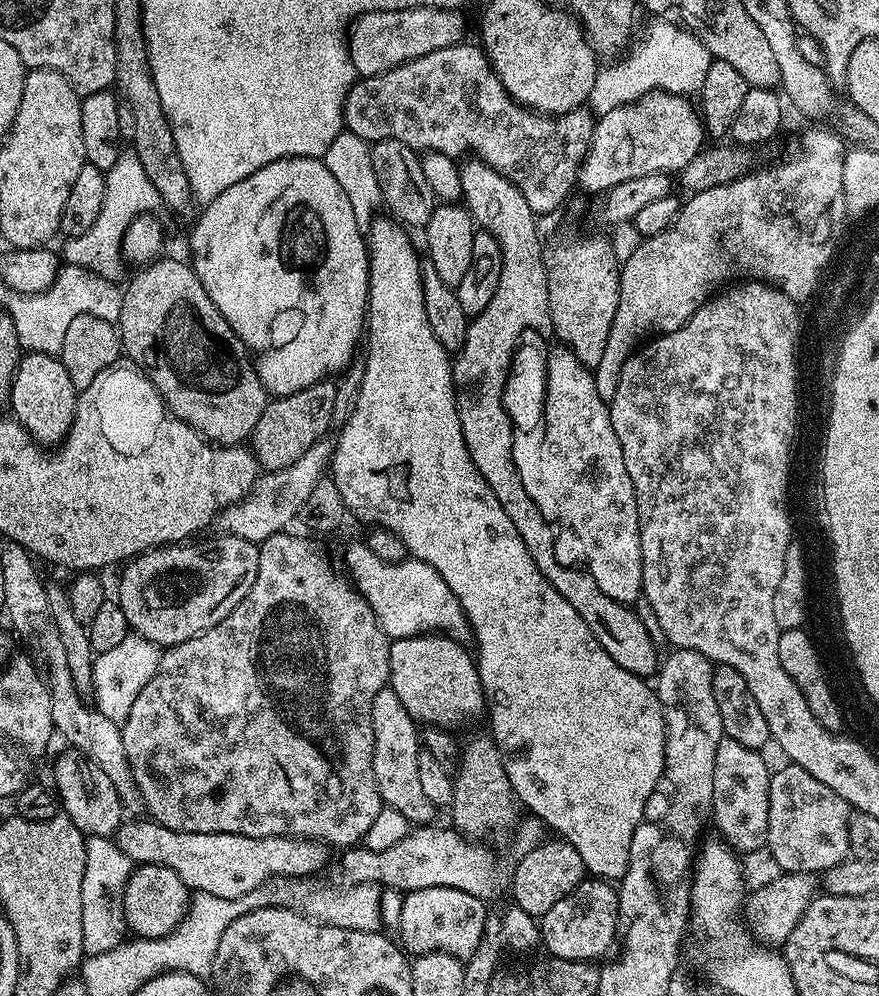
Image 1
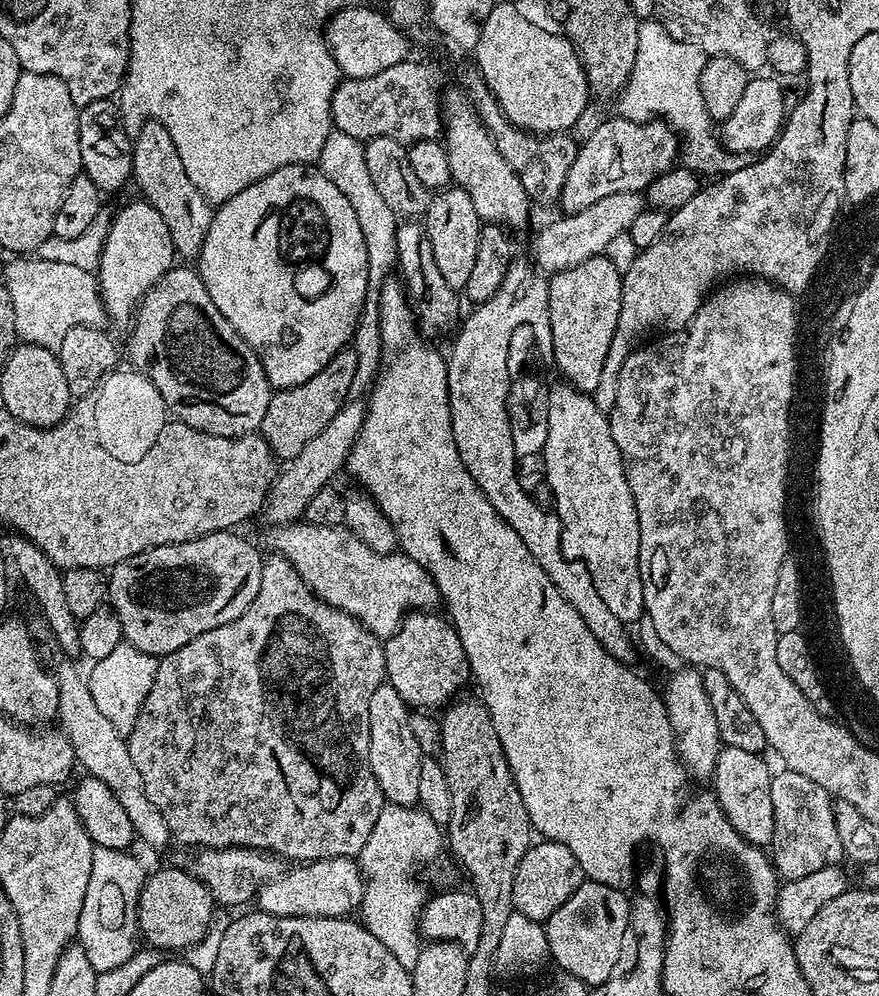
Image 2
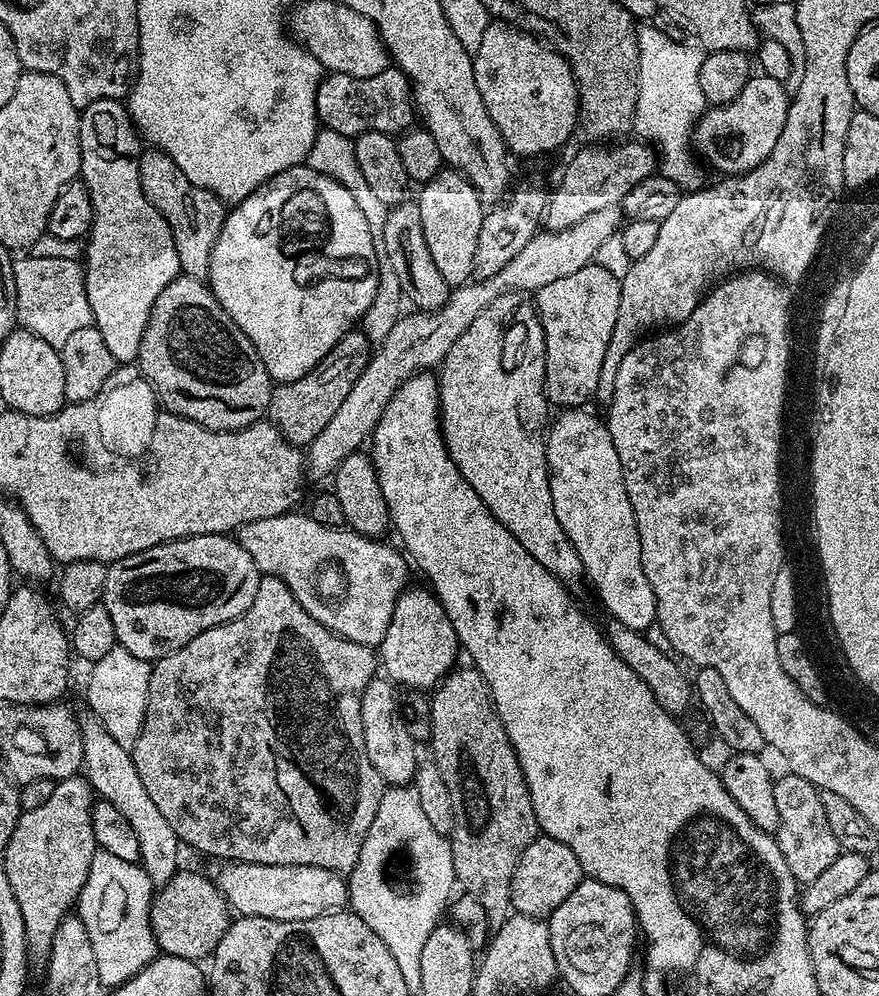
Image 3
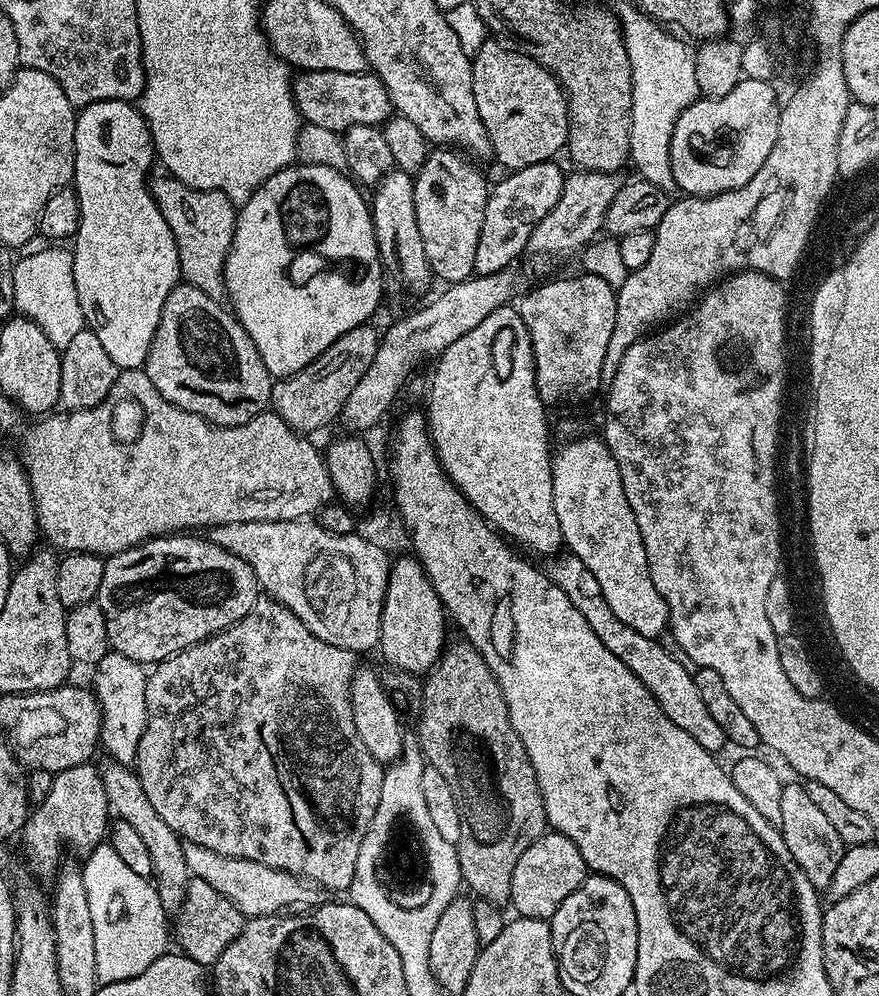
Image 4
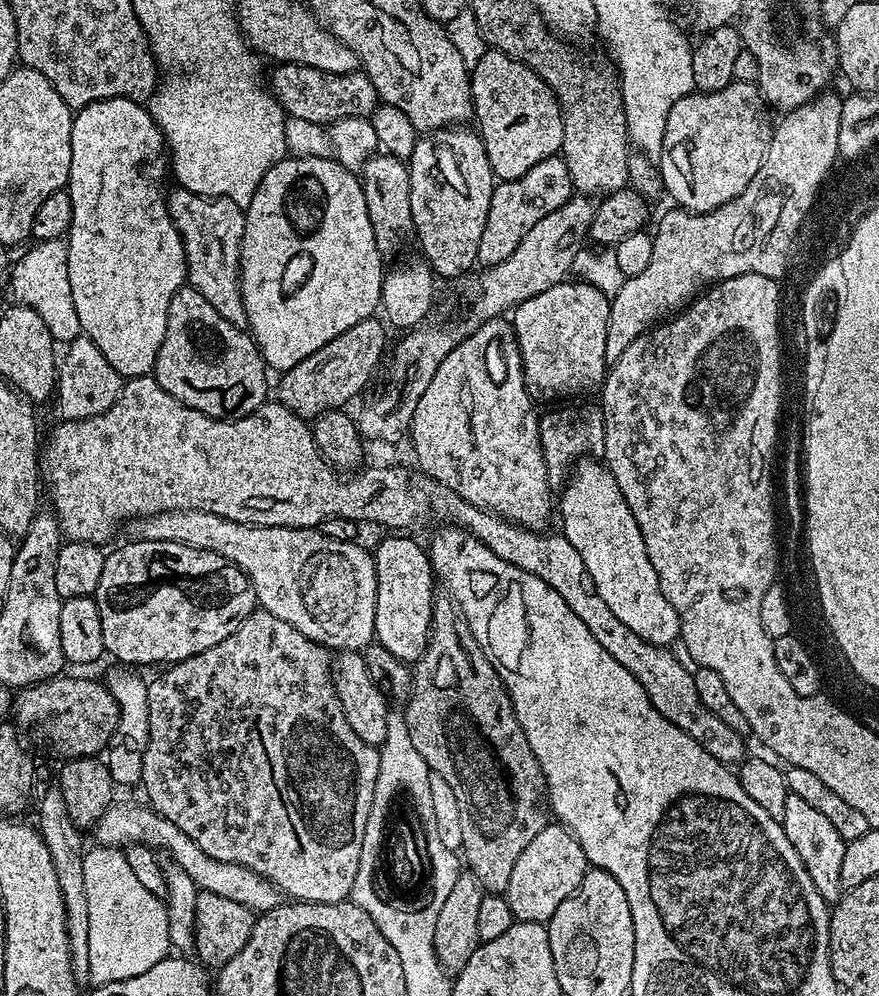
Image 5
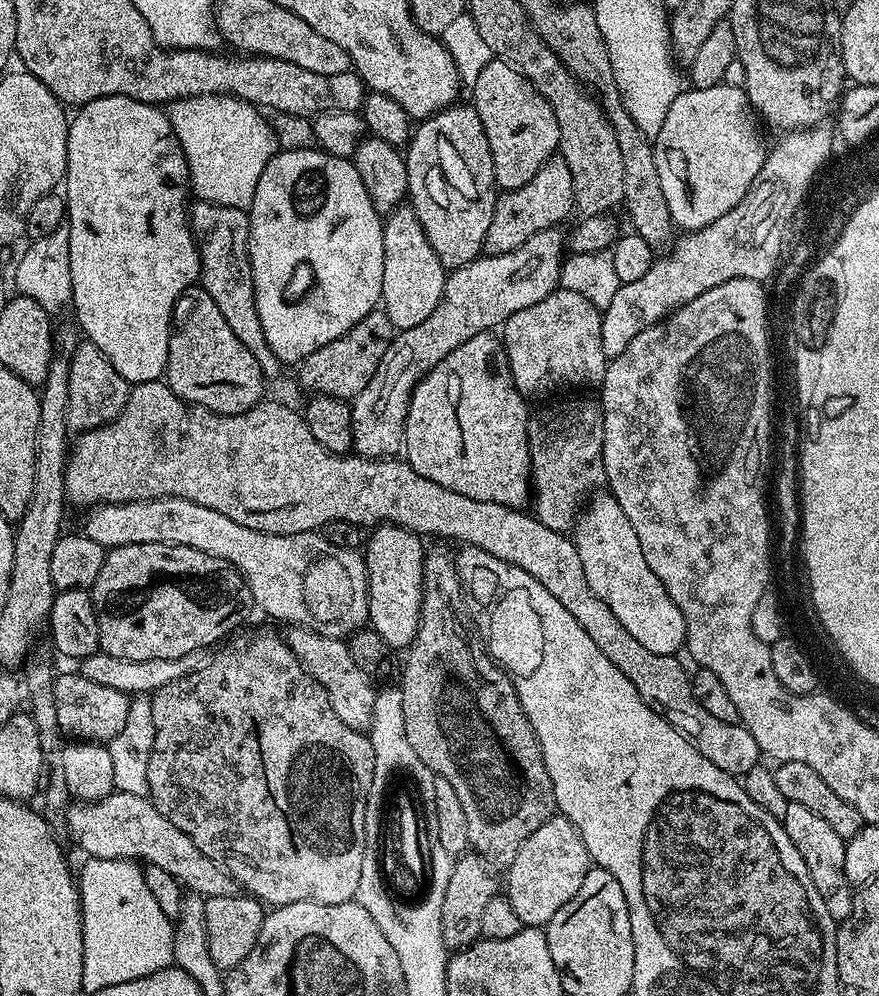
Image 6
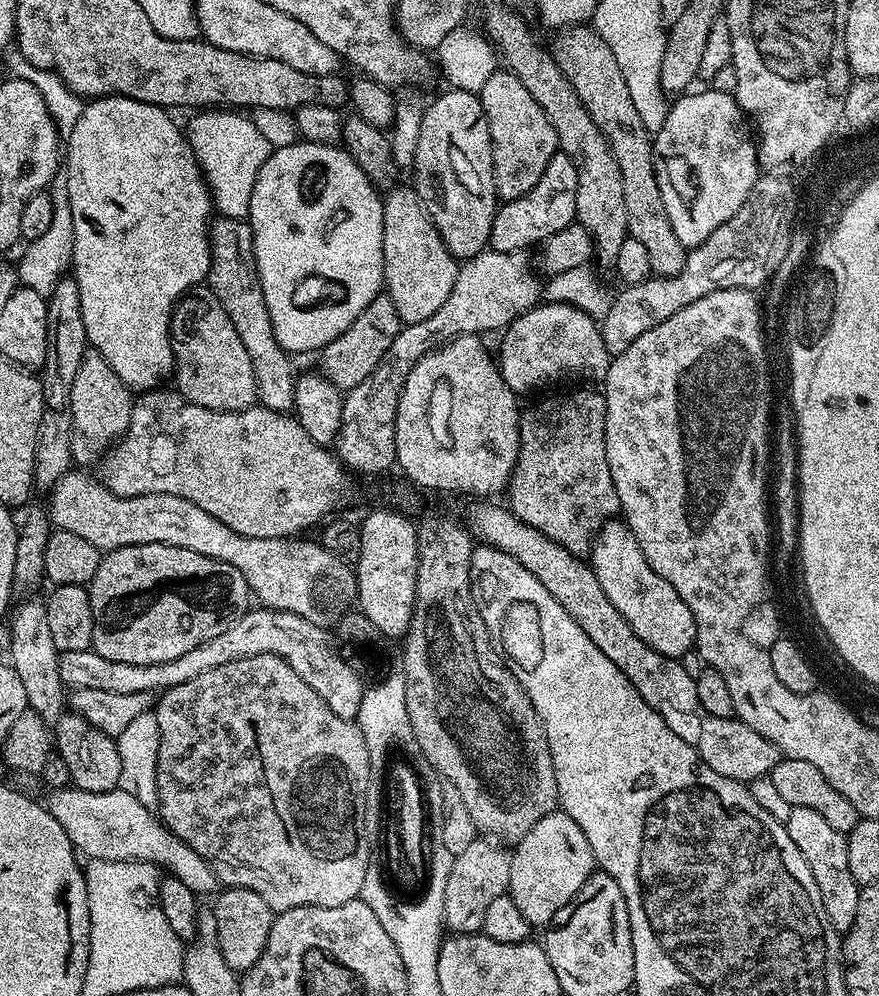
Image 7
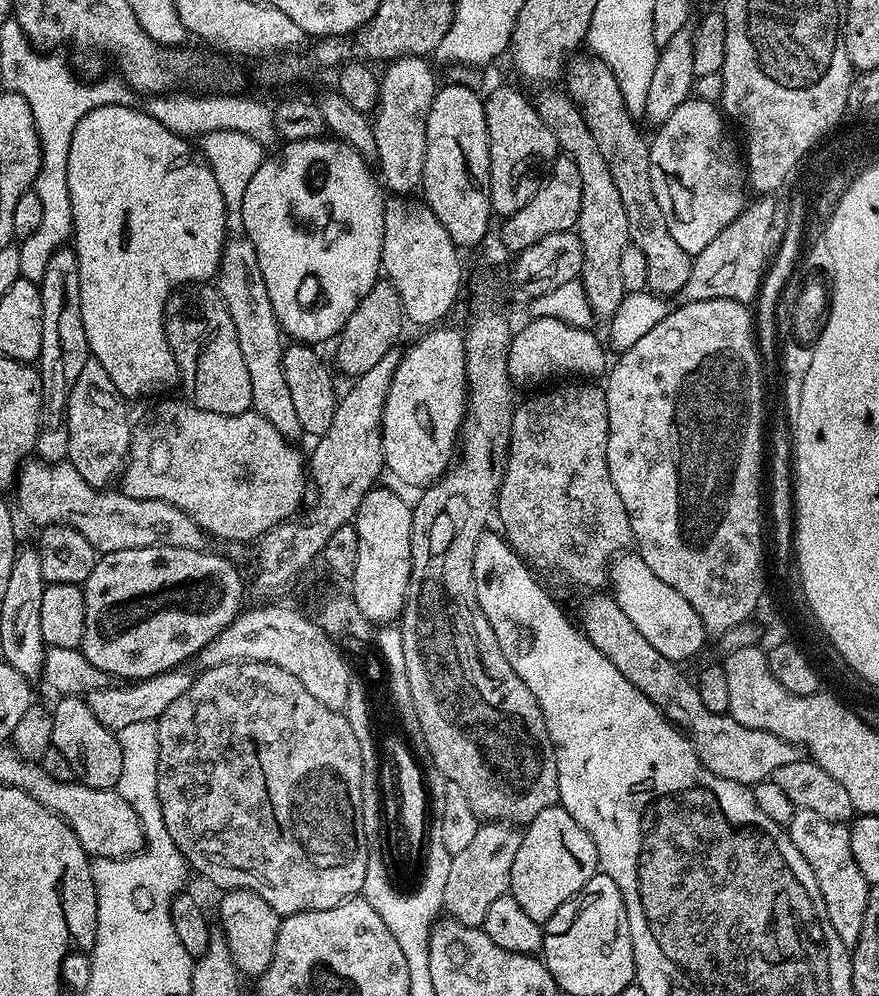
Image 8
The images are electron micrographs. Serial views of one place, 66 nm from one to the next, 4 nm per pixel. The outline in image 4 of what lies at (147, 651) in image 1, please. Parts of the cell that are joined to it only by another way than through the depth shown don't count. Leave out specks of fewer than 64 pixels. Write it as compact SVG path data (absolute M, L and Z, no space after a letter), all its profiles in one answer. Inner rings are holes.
M109 651L102 662L94 666L96 677L91 687L96 693L96 701L100 704L100 742L103 751L108 751L113 761L118 764L135 765L138 754L138 742L142 742L142 734L146 730L148 711L146 710L146 675L145 665L134 658L126 658L126 654Z

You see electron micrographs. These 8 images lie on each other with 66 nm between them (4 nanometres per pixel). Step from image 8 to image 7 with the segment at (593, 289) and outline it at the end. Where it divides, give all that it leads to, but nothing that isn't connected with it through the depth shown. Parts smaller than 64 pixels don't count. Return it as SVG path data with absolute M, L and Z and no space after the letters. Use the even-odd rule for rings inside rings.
M496 4L485 14L484 28L488 31L487 39L494 45L499 59L508 63L505 64L507 71L515 74L522 86L534 94L534 102L542 106L550 126L554 126L559 151L566 153L570 162L574 162L574 170L578 170L576 220L592 236L595 259L608 266L615 265L618 250L629 235L626 201L622 195L622 174L618 170L618 162L614 162L614 154L602 130L598 130L598 126L594 126L594 118L586 114L578 94L574 94L574 86L570 86L562 70L558 70L551 51L536 45L531 30L524 25L518 13Z

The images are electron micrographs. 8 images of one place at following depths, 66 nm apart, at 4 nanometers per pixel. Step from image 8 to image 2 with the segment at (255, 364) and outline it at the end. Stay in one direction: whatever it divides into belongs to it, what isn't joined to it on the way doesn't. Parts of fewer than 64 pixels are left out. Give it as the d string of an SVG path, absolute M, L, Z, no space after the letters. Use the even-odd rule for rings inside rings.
M148 118L139 125L140 133L135 133L132 142L132 174L131 179L136 180L140 187L139 195L148 201L149 206L162 214L162 222L166 222L166 230L170 230L172 246L177 257L185 256L185 261L192 262L197 259L206 242L206 234L210 230L210 222L214 211L213 205L205 198L204 193L198 190L194 182L190 182L188 168L182 166L182 154L178 146L174 146L174 138L166 130L166 126L159 124L155 118Z

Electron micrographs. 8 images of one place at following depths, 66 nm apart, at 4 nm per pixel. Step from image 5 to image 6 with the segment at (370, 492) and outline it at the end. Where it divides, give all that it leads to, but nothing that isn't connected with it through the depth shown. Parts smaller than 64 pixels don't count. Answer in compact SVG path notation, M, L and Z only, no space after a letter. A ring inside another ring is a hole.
M163 379L135 385L129 391L128 401L119 418L75 437L68 453L64 494L69 505L87 506L129 504L135 500L177 496L198 502L198 506L210 506L210 510L226 514L226 518L239 522L241 526L250 526L250 530L266 534L314 532L323 529L332 520L345 520L361 526L393 524L421 538L436 536L432 538L461 540L461 545L486 550L486 554L494 554L494 558L510 566L518 566L518 570L526 570L530 578L542 582L542 586L546 586L546 590L550 590L550 594L554 594L554 598L558 598L558 602L574 614L578 626L590 634L598 650L602 650L602 654L606 654L606 658L610 658L610 662L614 662L614 666L618 666L618 670L634 682L634 690L642 694L646 706L653 708L658 715L666 718L666 722L689 737L697 750L710 758L714 766L718 766L718 770L743 778L751 768L761 763L762 753L758 742L754 742L754 734L750 734L750 730L746 730L741 723L722 722L707 710L702 710L702 706L698 706L698 698L694 698L689 669L684 669L676 656L650 654L650 650L641 646L626 631L626 626L614 618L614 610L610 610L610 606L606 606L606 602L590 590L586 570L582 570L582 558L578 558L575 539L558 530L550 530L550 526L542 526L535 515L528 513L527 516L527 511L507 508L493 500L478 502L474 498L466 498L466 494L446 490L446 486L438 486L438 482L422 478L418 470L410 467L407 459L369 458L359 454L339 456L327 452L318 438L310 434L310 426L297 409L295 412L271 398L261 400L242 414L223 416L187 404L181 396L174 394Z

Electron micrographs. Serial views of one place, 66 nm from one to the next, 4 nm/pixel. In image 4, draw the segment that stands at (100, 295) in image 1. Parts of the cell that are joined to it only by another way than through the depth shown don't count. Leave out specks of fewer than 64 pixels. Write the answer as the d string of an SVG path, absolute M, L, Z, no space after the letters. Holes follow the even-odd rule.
M46 246L38 254L21 255L12 265L14 270L14 302L16 312L27 320L42 326L42 334L63 350L70 341L85 331L82 306L78 303L78 290L74 287L74 258L64 246Z

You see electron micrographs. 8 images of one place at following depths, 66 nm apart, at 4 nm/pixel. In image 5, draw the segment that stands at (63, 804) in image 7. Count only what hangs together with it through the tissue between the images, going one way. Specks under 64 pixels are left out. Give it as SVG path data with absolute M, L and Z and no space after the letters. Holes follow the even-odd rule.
M113 803L112 807L106 809L102 818L94 825L95 843L106 848L120 848L143 841L156 850L165 848L172 855L169 857L178 866L182 866L182 870L186 870L186 874L190 874L190 878L194 878L196 887L201 892L230 898L230 902L238 902L242 906L246 906L253 914L263 914L272 908L280 907L282 893L266 878L262 878L254 870L243 868L234 862L218 862L218 858L210 858L210 854L206 854L206 850L202 850L202 846L198 846L198 842L194 842L194 838L186 838L186 834L182 834L182 830L178 830L178 826L174 826L174 822L170 822L165 816L159 816L157 812L152 811L151 807L141 804Z

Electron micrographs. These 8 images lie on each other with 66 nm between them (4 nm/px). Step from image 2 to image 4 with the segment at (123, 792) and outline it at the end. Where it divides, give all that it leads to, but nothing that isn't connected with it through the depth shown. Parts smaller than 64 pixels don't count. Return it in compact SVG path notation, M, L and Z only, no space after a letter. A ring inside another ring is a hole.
M108 762L100 768L102 786L106 790L109 813L115 814L119 819L130 822L135 832L142 837L142 842L150 849L151 879L162 906L166 910L178 910L184 905L188 897L188 881L190 873L186 866L184 853L185 841L166 822L162 822L158 810L150 806L150 798L146 798L146 790L142 790L142 782L136 777L135 771L129 765Z

